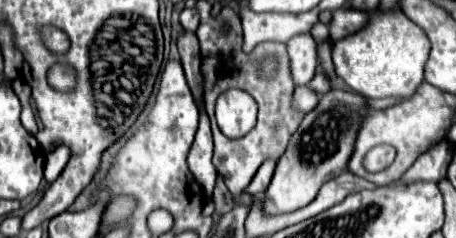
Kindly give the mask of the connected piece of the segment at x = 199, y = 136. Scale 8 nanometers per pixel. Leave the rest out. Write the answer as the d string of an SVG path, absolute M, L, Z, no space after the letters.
M200 108L198 132L194 138L194 144L188 152L188 168L198 180L198 184L204 188L204 194L210 198L212 188L216 182L216 168L212 166L212 132L206 112Z

